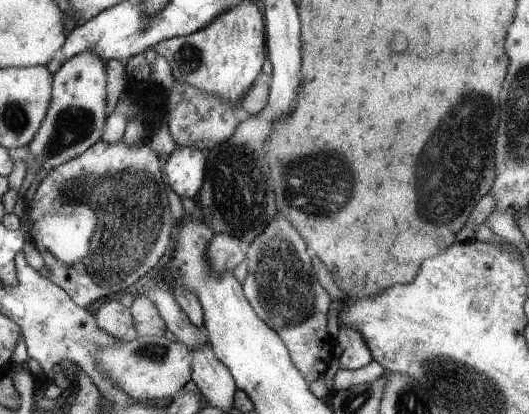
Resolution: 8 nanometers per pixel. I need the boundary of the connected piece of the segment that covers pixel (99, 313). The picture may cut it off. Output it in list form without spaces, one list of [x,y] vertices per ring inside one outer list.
[[[118,298],[99,304],[94,313],[96,325],[113,335],[114,338],[117,337],[123,342],[128,342],[138,336],[130,312],[119,302]]]

